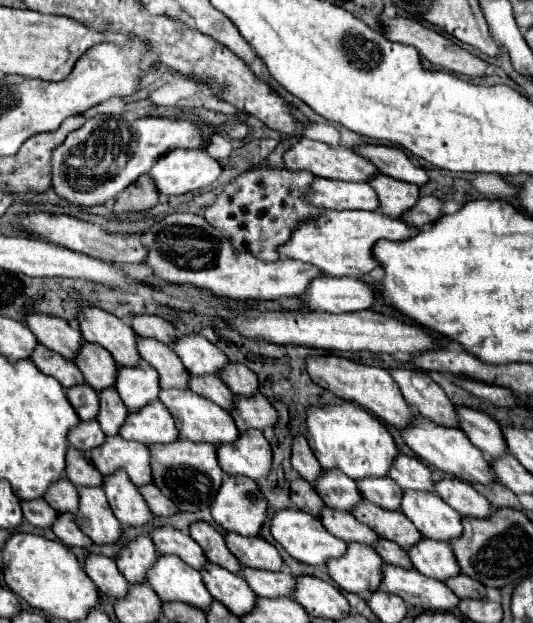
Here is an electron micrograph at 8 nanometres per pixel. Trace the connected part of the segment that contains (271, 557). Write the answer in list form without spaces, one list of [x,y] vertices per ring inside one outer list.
[[[226,532],[224,536],[228,550],[240,560],[242,566],[260,570],[280,570],[282,558],[278,550],[260,536],[240,536],[236,532]]]

